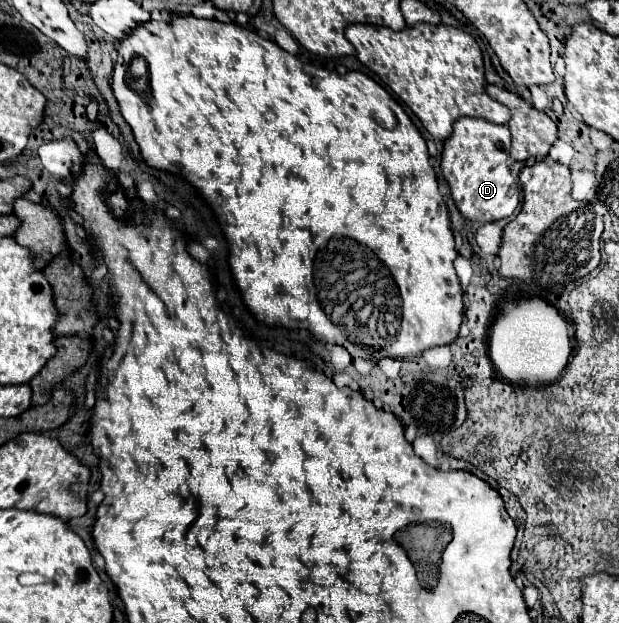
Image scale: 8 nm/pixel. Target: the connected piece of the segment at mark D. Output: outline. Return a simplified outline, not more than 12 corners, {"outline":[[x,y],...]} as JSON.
{"outline":[[462,117],[444,141],[442,173],[458,211],[510,217],[520,187],[510,131]]}

